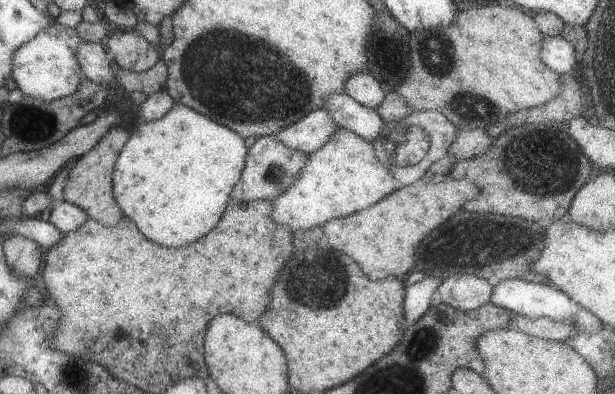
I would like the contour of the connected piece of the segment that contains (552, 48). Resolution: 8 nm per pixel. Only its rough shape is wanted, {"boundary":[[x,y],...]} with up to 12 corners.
{"boundary":[[544,35],[540,59],[558,75],[573,74],[575,50]]}

